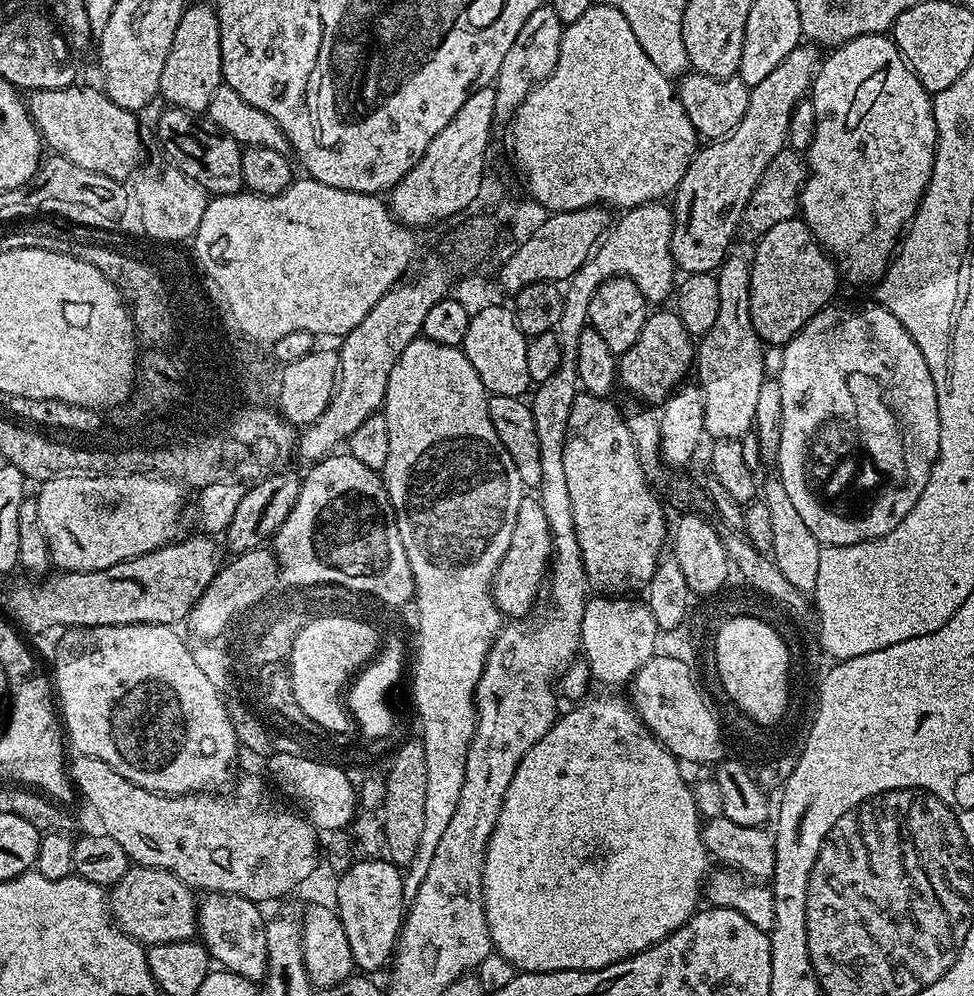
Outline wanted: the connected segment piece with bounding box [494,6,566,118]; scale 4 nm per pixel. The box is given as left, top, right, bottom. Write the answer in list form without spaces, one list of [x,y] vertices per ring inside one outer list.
[[[551,6],[534,10],[534,14],[526,18],[522,30],[518,30],[518,38],[514,38],[510,50],[506,50],[502,66],[494,73],[497,117],[508,118],[515,114],[518,106],[532,93],[532,89],[548,78],[558,62],[565,27]]]

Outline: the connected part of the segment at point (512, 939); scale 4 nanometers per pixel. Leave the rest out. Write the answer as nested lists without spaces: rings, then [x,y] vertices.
[[[600,696],[597,700],[584,698],[530,746],[526,758],[518,762],[514,778],[506,790],[502,810],[498,814],[496,829],[488,842],[484,855],[484,913],[488,933],[495,952],[502,954],[520,972],[597,972],[614,962],[622,962],[662,938],[674,934],[698,910],[696,899],[701,899],[702,889],[709,875],[710,857],[700,837],[702,816],[696,809],[696,796],[688,789],[680,773],[681,761],[670,755],[640,720],[631,703],[620,696]]]

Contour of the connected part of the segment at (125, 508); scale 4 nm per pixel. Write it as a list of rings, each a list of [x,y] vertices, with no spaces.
[[[130,473],[128,475],[97,475],[97,474],[63,474],[55,476],[53,480],[43,481],[39,485],[40,493],[34,496],[38,506],[38,518],[42,522],[42,530],[48,539],[48,549],[52,555],[52,564],[57,569],[65,572],[93,572],[94,570],[106,570],[110,566],[120,564],[123,560],[133,560],[135,556],[141,556],[147,552],[153,552],[164,545],[173,543],[181,535],[180,515],[184,512],[185,489],[173,479],[168,479],[164,475],[142,473]]]

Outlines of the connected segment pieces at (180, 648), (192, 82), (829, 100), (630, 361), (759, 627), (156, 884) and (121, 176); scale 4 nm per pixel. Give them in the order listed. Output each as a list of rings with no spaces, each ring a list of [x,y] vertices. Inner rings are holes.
[[[115,624],[114,626],[94,626],[93,628],[69,627],[63,633],[64,637],[56,644],[56,674],[54,672],[54,689],[58,697],[58,711],[62,717],[62,727],[66,733],[66,740],[77,749],[79,755],[98,758],[106,762],[122,778],[129,780],[134,786],[144,790],[158,792],[161,796],[186,796],[197,792],[211,793],[220,790],[228,780],[232,772],[232,763],[236,760],[236,748],[238,749],[237,726],[231,725],[225,720],[220,700],[217,700],[212,685],[202,674],[198,662],[194,662],[192,648],[184,645],[182,637],[176,633],[177,629],[171,624]]]
[[[189,3],[178,22],[178,30],[174,30],[174,42],[170,54],[166,54],[166,66],[162,66],[160,96],[165,105],[193,114],[207,113],[210,98],[214,98],[214,90],[218,90],[224,78],[221,46],[215,7],[211,3]]]
[[[877,34],[875,36],[859,36],[850,42],[841,44],[838,48],[831,49],[813,79],[810,99],[816,115],[816,129],[806,153],[808,178],[800,190],[799,215],[808,225],[814,239],[820,243],[820,247],[832,257],[836,271],[843,279],[845,276],[852,284],[875,285],[884,277],[884,272],[892,261],[908,225],[912,223],[912,215],[918,210],[920,199],[924,197],[924,192],[930,182],[930,174],[934,170],[936,123],[932,113],[932,96],[922,86],[922,82],[918,82],[918,78],[912,73],[912,67],[902,58],[902,54],[896,48],[893,40],[887,35]]]
[[[674,310],[653,311],[638,334],[638,342],[630,350],[619,353],[618,380],[648,404],[663,405],[664,401],[689,379],[694,368],[697,345],[694,337],[682,326],[682,318]]]
[[[734,617],[725,619],[714,632],[716,636],[716,672],[720,675],[720,684],[729,696],[728,700],[761,726],[776,726],[785,719],[789,708],[790,687],[788,688],[788,666],[790,659],[788,648],[782,638],[766,620],[756,617]]]
[[[129,867],[127,874],[110,889],[110,915],[126,935],[145,946],[182,942],[198,932],[198,900],[193,889],[173,872],[161,868]]]
[[[75,82],[64,89],[38,90],[28,92],[26,96],[28,115],[40,131],[45,145],[52,147],[57,156],[64,156],[74,166],[82,166],[82,170],[94,170],[94,174],[106,174],[110,178],[124,182],[136,164],[136,143],[140,140],[140,124],[137,113],[128,112],[118,106],[99,87],[87,88],[81,82]]]

